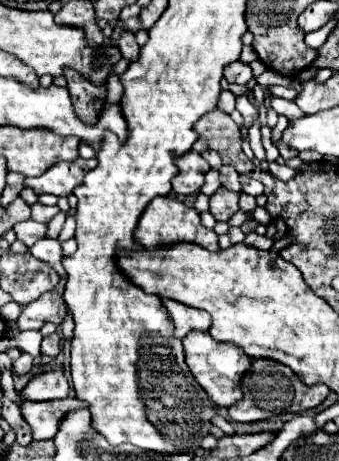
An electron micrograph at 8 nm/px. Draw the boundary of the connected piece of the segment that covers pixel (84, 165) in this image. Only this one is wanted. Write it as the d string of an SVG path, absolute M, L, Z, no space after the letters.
M78 157L72 163L60 161L60 165L52 165L46 173L40 177L26 177L26 187L32 187L38 195L40 193L52 193L56 197L66 197L78 187L84 179L84 175L96 167L96 159L82 159Z

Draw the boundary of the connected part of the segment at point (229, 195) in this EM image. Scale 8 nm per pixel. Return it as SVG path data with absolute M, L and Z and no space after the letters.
M218 189L210 197L210 213L216 217L216 221L228 221L238 211L238 197L240 193Z

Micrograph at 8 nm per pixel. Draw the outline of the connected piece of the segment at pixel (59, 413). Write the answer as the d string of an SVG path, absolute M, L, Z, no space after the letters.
M76 397L56 399L56 401L22 401L22 417L32 427L34 439L52 439L56 435L56 429L60 421L72 411L88 407L86 401L80 401Z

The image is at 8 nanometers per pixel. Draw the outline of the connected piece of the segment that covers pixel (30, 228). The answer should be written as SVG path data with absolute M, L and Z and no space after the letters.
M34 219L20 221L12 229L16 233L16 239L22 241L22 243L26 243L28 247L32 247L36 241L40 241L46 235L46 225L44 223L38 223Z

